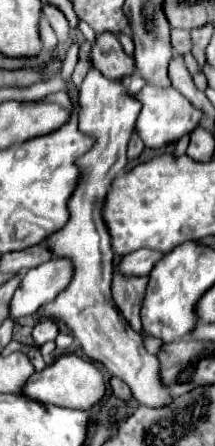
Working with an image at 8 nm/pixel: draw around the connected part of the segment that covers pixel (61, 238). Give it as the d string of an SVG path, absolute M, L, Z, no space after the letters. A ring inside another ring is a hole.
M90 69L80 87L80 117L78 129L94 139L90 151L86 151L78 161L80 181L68 201L70 221L64 229L48 237L54 257L66 257L72 261L72 281L60 295L44 305L44 311L38 311L40 317L50 317L64 323L70 333L80 341L84 353L98 361L112 375L120 377L132 389L136 401L146 407L162 407L168 403L168 393L158 377L158 359L150 355L144 347L142 335L132 331L116 309L110 283L114 273L114 253L110 247L110 237L102 219L102 203L110 183L126 167L126 145L132 135L132 125L140 113L140 103L126 95L122 81L110 81L98 69Z

